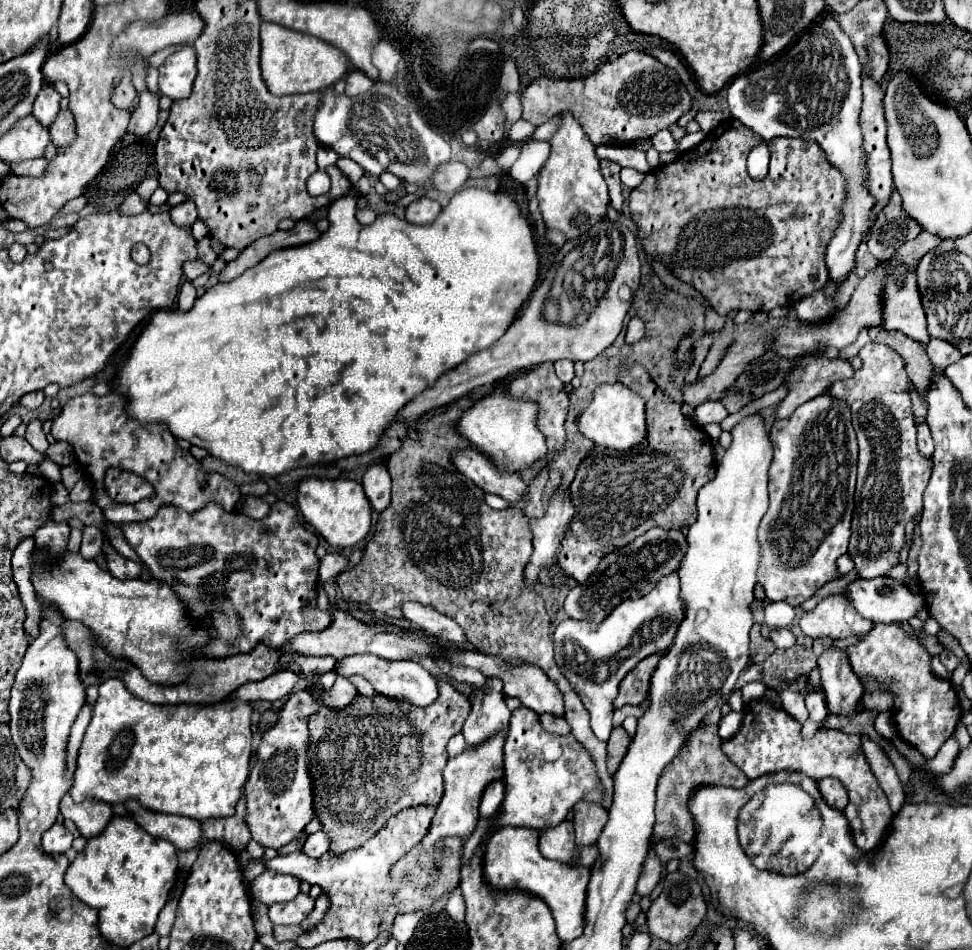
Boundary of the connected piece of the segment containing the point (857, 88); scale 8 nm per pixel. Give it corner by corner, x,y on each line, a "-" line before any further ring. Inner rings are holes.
826,17
814,27
806,29
800,39
784,53
762,63
744,75
738,75
728,87
730,115
762,139
774,137
798,137
814,139
826,151
828,161
846,175
848,199
842,209
842,223
832,237
826,251
826,265
830,277
844,281
854,265
854,255
864,239
870,209
874,201
864,187
864,151
862,133
858,127
858,115
862,107
862,79
860,61
834,17

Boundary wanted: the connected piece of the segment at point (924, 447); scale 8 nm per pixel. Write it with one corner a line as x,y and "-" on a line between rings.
926,421
918,423
916,429
918,429
918,449
920,449
920,453
926,455
926,457
932,457
934,445
932,445
932,433
930,433

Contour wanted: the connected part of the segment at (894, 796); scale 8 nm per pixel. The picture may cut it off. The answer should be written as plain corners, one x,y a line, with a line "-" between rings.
862,735
862,747
864,747
864,755
872,767
874,777
878,779
882,791
886,793
890,807
894,813
898,813
898,809
904,803
904,791
902,791
902,783
898,779
896,769
892,767
888,755
880,749
878,743
874,743
868,735

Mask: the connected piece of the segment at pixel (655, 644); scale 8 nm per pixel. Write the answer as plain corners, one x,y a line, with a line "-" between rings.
670,573
668,577
658,581
648,595
622,601
622,605
612,609
612,613
608,613
608,617
600,625
576,619
566,619
558,623
554,631
556,665
588,709
590,727
598,739
608,741
612,733
612,701
616,699
620,681
642,659
652,653
664,653
672,645
680,619
684,619
678,593
678,577
676,573

